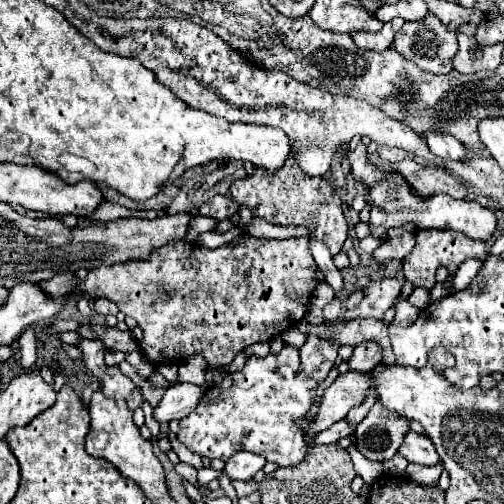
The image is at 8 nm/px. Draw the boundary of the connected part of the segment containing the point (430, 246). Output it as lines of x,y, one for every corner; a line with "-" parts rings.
422,230
422,232
416,232
416,242
418,244
412,248
412,252
402,260
404,276
408,282
412,282
412,286
424,286
428,290
436,284
436,270
440,266
446,266
448,272
454,274
466,258
484,260
488,252
482,240
472,240
462,232
452,232
452,230

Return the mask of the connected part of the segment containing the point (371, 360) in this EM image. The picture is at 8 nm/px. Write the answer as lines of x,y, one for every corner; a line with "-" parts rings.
362,342
354,348
354,354
352,358
348,360
348,366
350,370
354,372
362,372
362,374
368,374
372,372
372,368
376,364
380,364
382,360
382,354
380,354
380,346
376,342

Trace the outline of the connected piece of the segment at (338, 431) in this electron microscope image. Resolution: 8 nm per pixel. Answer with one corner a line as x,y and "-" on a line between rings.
340,420
340,422
332,424
330,428
326,428
326,430
318,432
318,434
314,436
314,446
334,444
334,442
338,442
340,438
346,438
350,432
352,432
352,428
348,426
348,422
346,422
346,420

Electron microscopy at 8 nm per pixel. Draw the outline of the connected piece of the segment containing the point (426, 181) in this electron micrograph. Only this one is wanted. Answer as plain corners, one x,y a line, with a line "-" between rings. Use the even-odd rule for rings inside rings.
402,160
396,162
392,168
400,172
420,196
446,192
453,198
462,200
468,194
468,188
440,166
420,166
414,160

